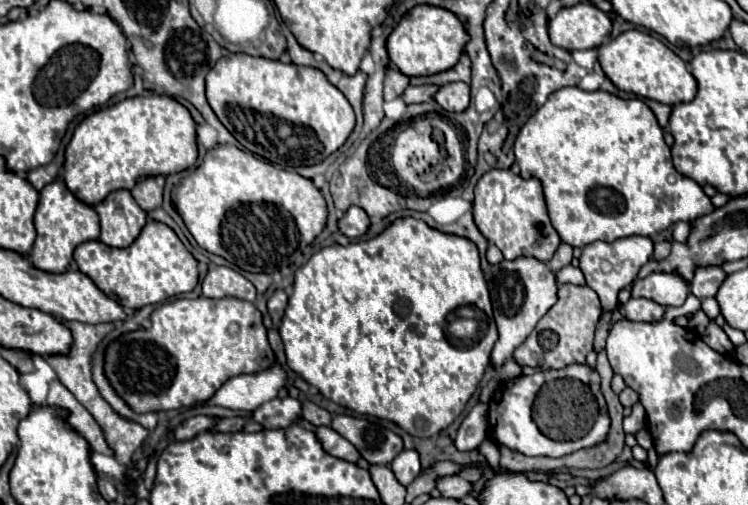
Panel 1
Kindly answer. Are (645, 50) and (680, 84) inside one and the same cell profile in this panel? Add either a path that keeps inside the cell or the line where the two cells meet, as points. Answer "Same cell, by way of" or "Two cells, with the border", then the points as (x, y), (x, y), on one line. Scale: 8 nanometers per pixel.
Same cell, by way of (658, 67)

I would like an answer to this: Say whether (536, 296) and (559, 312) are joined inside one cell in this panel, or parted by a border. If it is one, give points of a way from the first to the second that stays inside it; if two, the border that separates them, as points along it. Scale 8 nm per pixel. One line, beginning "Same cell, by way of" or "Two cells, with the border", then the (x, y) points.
Two cells, with the border (513, 358), (514, 351), (524, 343), (528, 335), (532, 333), (534, 327), (538, 324), (538, 321), (556, 303), (558, 286)

